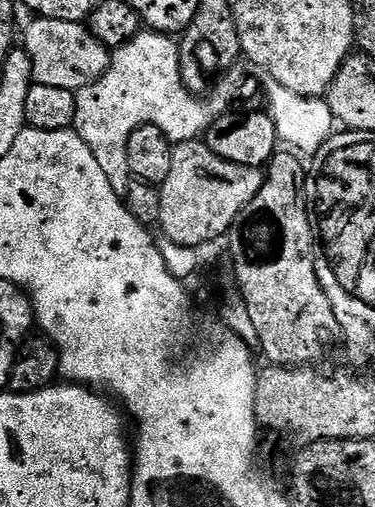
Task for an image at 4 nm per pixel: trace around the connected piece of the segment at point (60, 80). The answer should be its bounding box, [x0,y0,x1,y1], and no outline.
[22,16,109,92]

